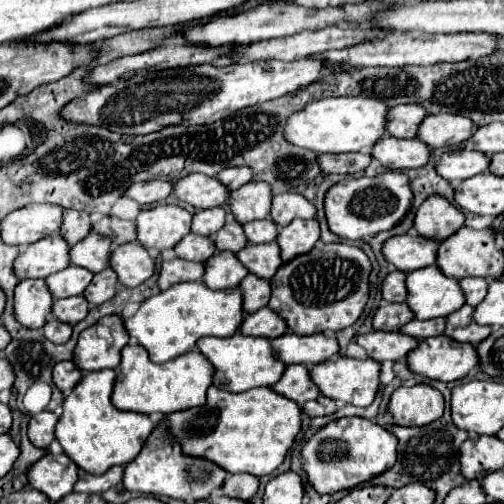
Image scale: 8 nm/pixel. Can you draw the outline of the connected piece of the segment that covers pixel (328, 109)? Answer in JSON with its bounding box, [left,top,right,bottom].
[284,97,388,153]

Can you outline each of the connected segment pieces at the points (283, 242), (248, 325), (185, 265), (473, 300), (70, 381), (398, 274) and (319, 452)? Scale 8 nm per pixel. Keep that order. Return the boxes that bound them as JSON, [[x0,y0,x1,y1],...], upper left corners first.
[[278,219,320,259],[240,307,286,339],[158,257,206,289],[460,277,488,307],[52,361,82,391],[382,271,408,303],[302,417,398,493]]

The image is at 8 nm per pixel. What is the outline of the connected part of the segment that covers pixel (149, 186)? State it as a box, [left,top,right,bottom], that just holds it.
[126,181,172,205]

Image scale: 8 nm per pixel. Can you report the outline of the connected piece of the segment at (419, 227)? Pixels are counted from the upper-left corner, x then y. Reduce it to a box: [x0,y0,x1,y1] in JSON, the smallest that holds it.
[414,195,464,239]

